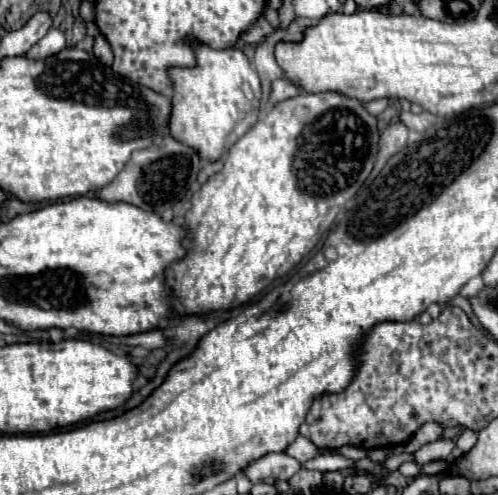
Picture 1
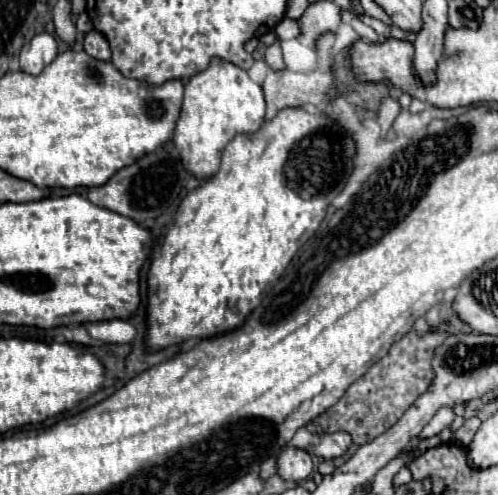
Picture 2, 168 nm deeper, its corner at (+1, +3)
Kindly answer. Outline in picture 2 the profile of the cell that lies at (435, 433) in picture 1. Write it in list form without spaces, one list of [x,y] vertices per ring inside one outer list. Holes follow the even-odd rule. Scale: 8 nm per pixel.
[[[442,407],[442,409],[432,417],[432,421],[422,429],[420,437],[426,439],[426,437],[434,437],[434,435],[438,435],[444,427],[448,427],[448,425],[454,421],[454,417],[456,417],[454,409],[450,409],[450,407]]]

